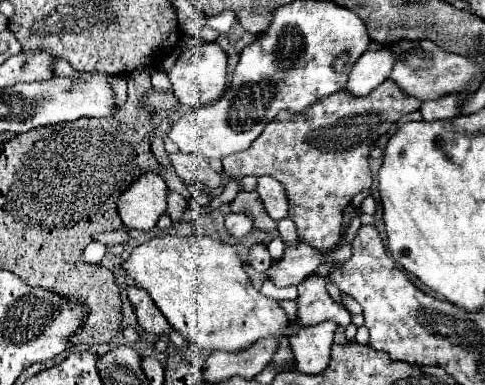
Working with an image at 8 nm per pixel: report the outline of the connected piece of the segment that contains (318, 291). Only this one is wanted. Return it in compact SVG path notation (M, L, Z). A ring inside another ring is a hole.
M309 276L297 286L297 292L299 296L295 320L289 320L287 330L283 334L287 340L297 334L297 330L319 324L321 316L329 316L329 320L335 320L343 328L351 324L351 314L331 300L327 292L327 278Z

